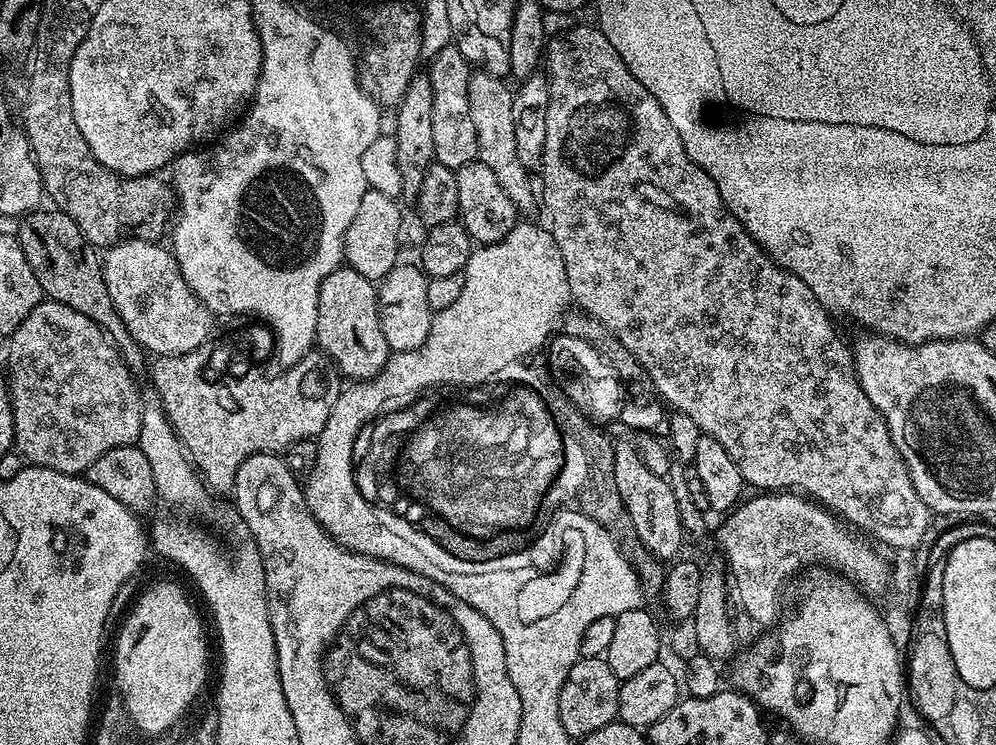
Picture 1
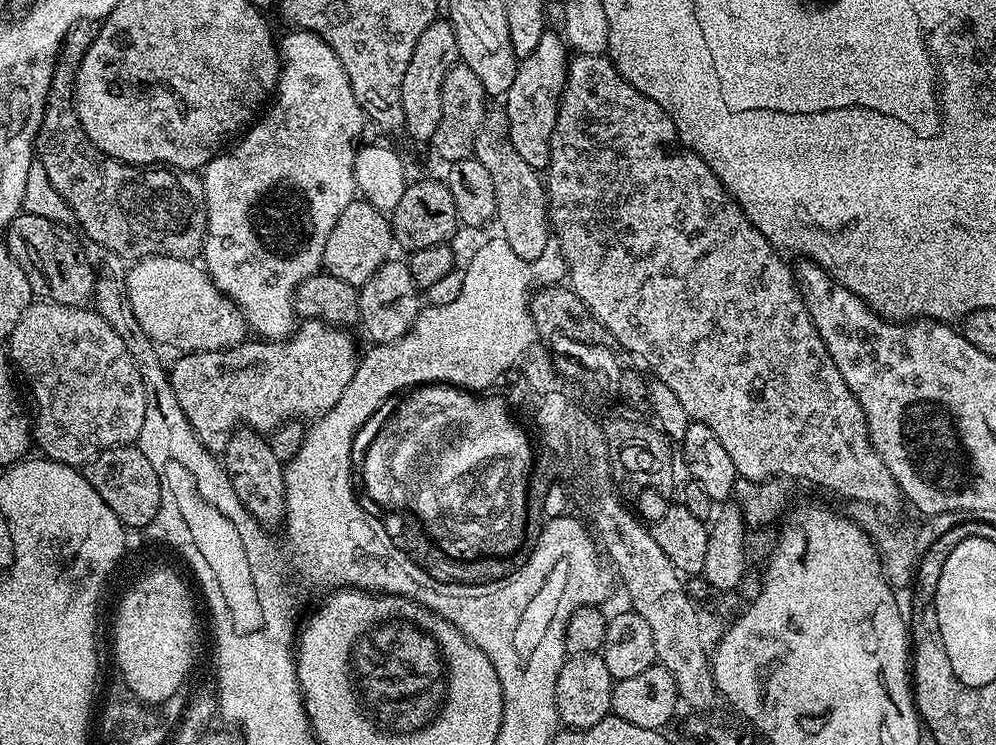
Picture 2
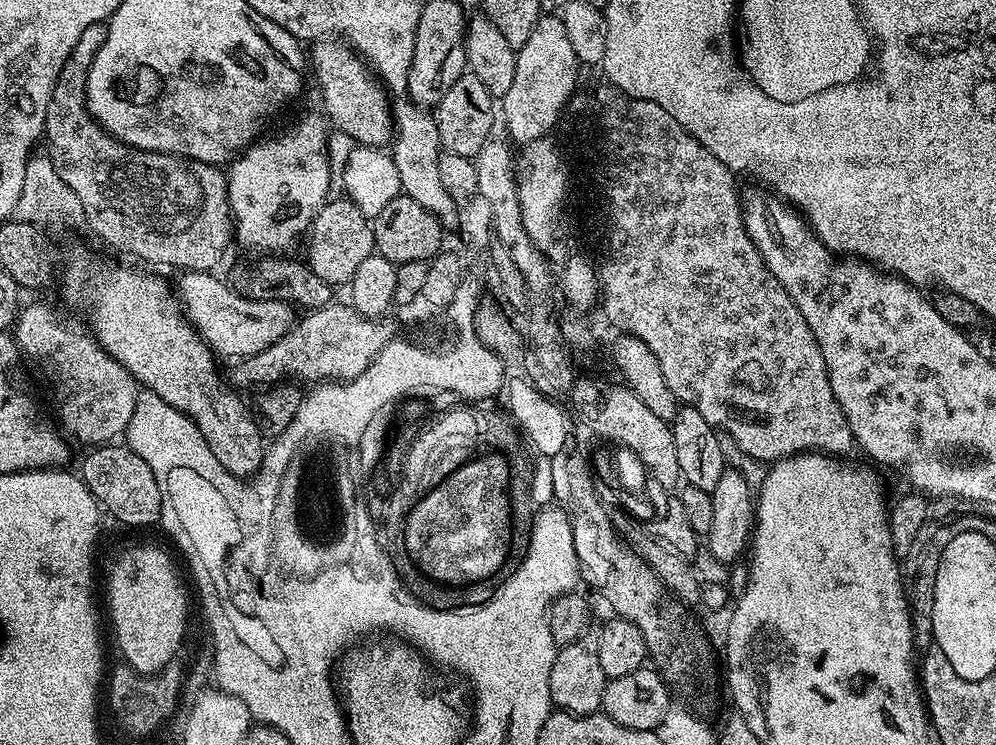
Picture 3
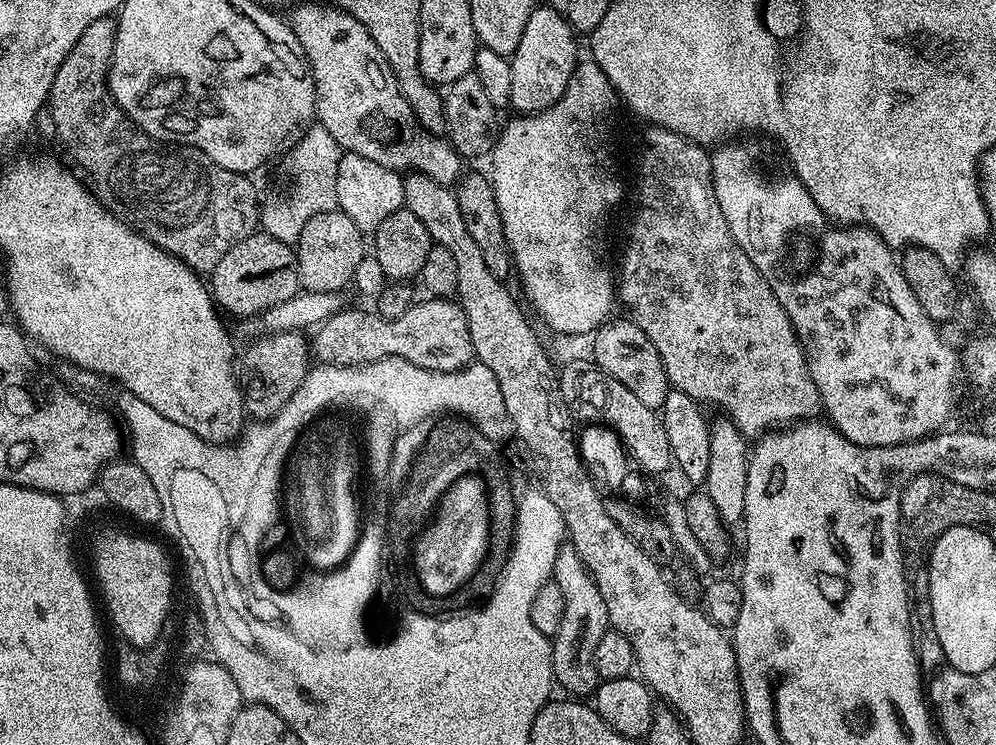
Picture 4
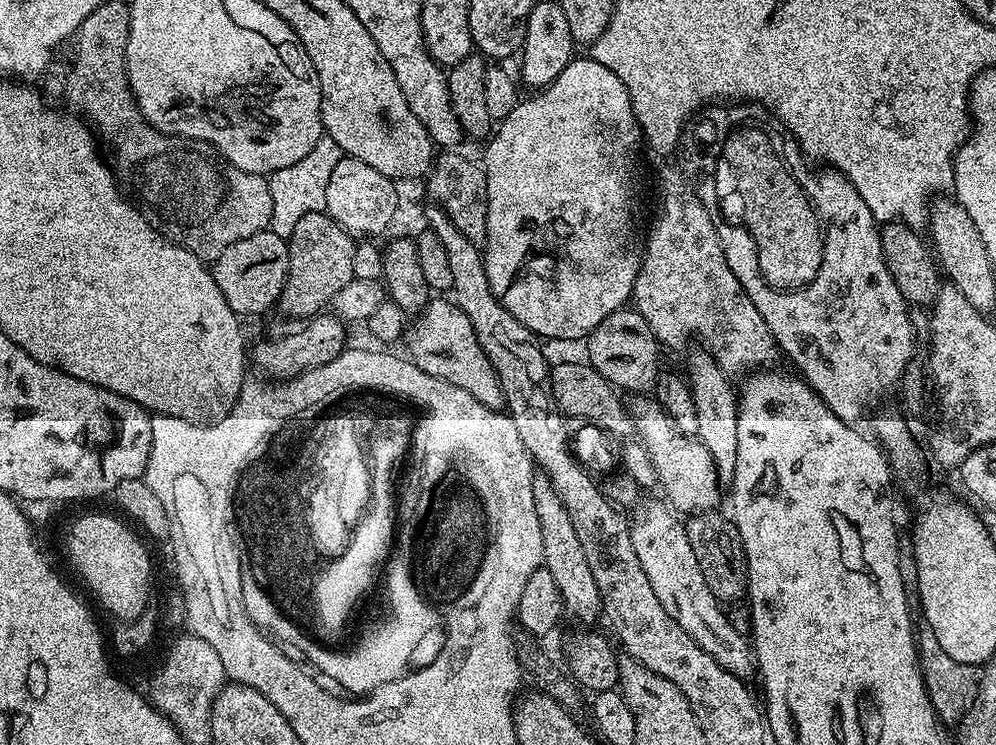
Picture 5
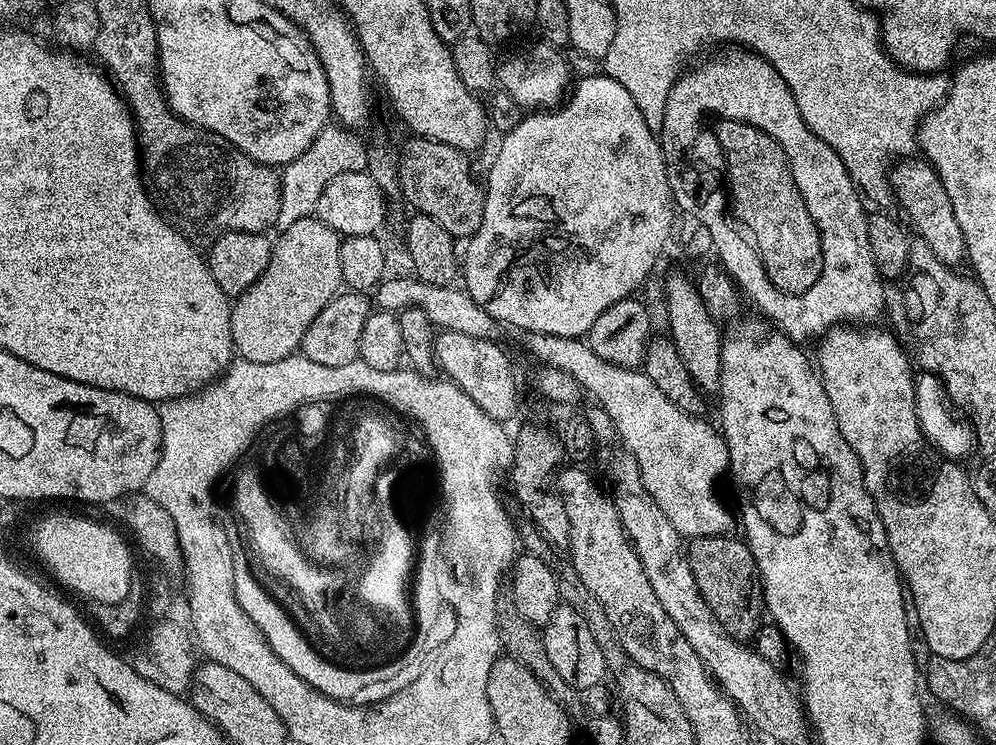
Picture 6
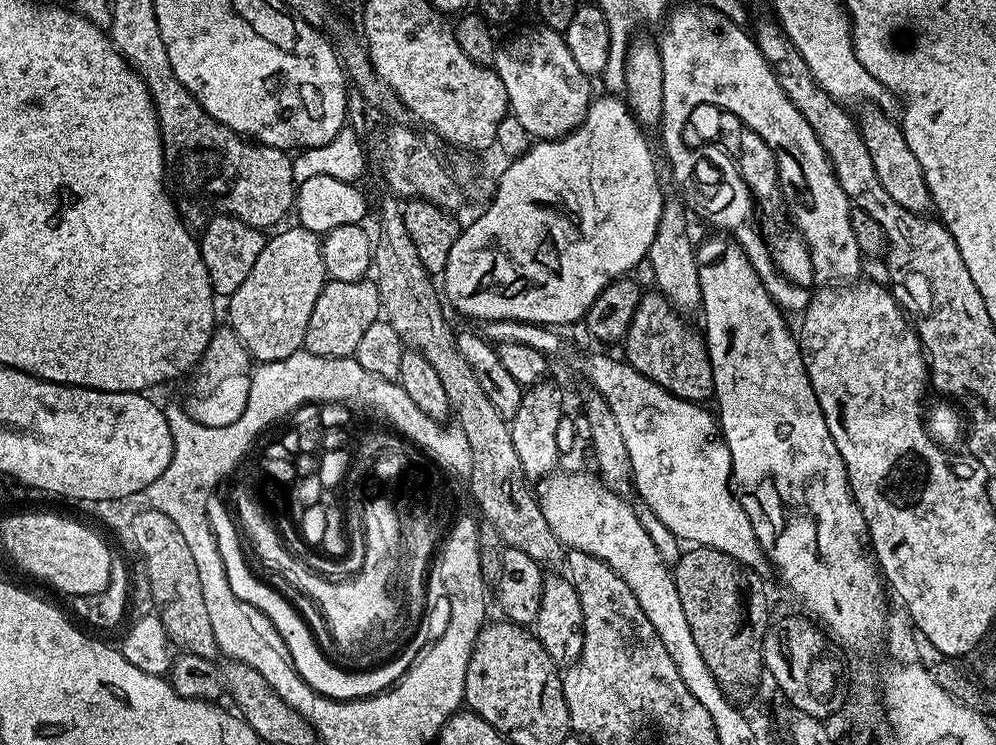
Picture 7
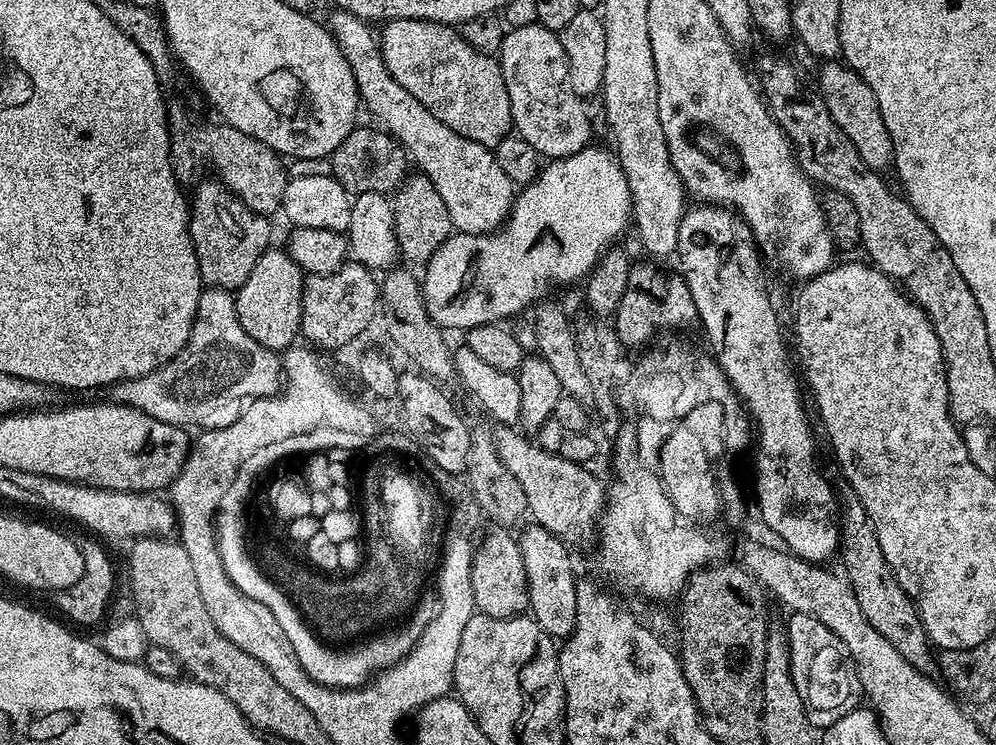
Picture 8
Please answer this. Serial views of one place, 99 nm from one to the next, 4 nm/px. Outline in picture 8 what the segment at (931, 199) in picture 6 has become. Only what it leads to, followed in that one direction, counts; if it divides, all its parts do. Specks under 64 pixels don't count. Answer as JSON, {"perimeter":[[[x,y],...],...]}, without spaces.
{"perimeter":[[[826,60],[818,72],[819,95],[823,98],[830,116],[840,126],[848,140],[854,144],[855,149],[866,162],[866,166],[874,172],[883,173],[884,168],[891,169],[894,161],[892,158],[893,142],[888,129],[882,121],[882,112],[878,108],[874,90],[867,86],[865,80],[848,65],[838,60]]]}

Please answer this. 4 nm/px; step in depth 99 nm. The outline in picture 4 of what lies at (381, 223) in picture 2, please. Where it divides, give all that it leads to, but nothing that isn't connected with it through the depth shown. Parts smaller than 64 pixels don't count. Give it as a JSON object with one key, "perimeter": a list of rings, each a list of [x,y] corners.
{"perimeter":[[[335,210],[315,214],[303,226],[300,238],[294,245],[301,289],[305,292],[343,293],[343,288],[352,284],[358,262],[362,262],[366,255],[364,240],[365,233],[360,232],[344,212]]]}

